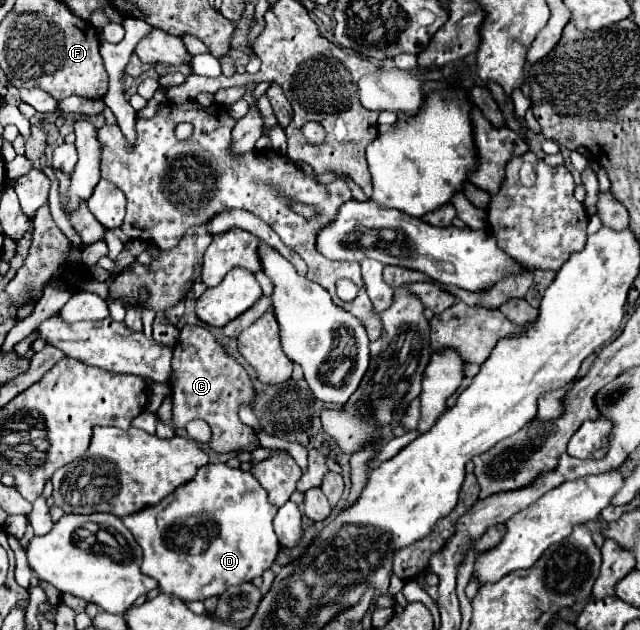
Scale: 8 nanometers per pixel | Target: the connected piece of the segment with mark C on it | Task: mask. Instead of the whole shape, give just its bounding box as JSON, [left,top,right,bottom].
[170,326,254,452]

